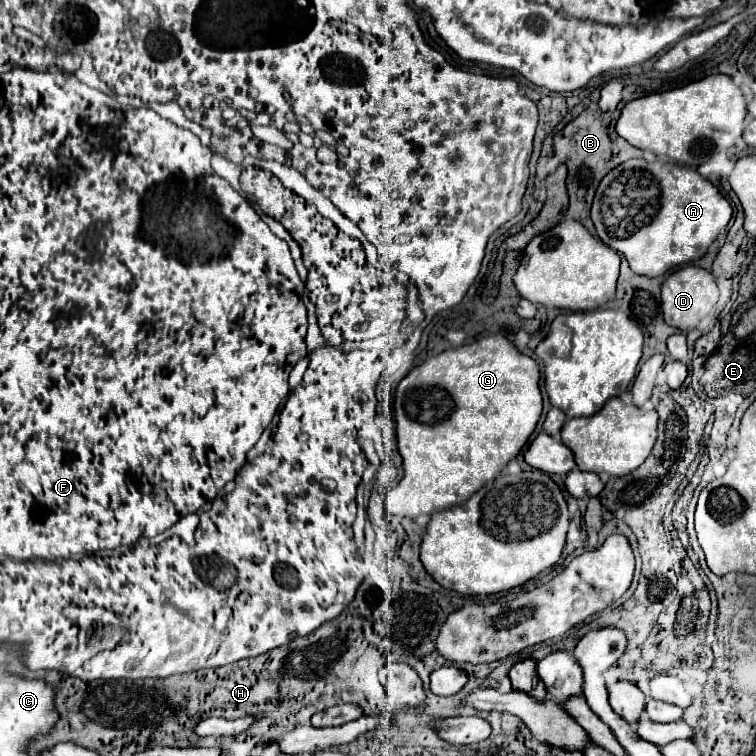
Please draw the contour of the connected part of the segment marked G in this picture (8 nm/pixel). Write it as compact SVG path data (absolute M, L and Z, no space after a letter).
M488 335L488 337L480 337L476 339L474 343L470 345L462 345L458 349L448 349L440 355L434 355L430 359L426 359L422 365L414 367L398 385L398 399L396 399L396 433L398 433L398 449L400 449L400 455L406 455L406 475L400 479L398 485L390 487L388 495L386 495L386 501L384 501L384 509L388 515L392 517L418 517L420 513L436 513L436 511L442 511L442 509L448 509L448 507L456 507L456 505L462 505L470 495L474 495L486 481L494 479L502 469L504 465L514 459L520 449L526 445L526 441L530 439L538 419L540 419L540 413L542 413L542 395L540 395L540 389L538 389L538 381L540 381L540 369L538 369L538 363L528 357L528 355L522 355L504 335Z

